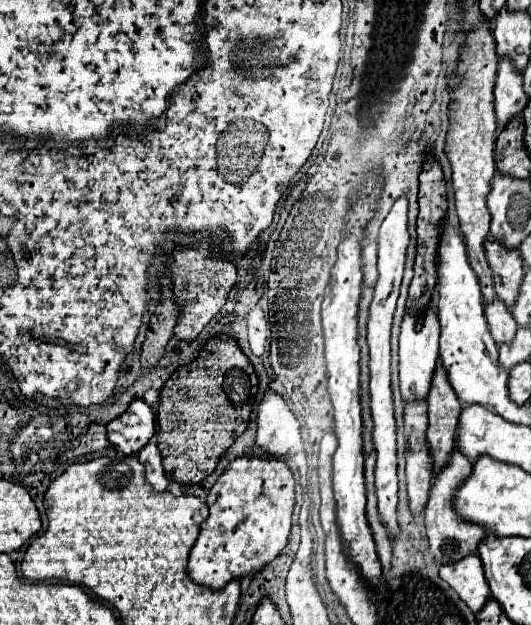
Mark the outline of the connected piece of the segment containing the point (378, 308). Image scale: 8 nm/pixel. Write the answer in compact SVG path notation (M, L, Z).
M396 199L392 211L384 219L378 237L378 283L374 289L374 299L370 305L370 321L368 321L368 345L370 345L370 407L374 419L374 445L378 453L376 461L376 493L378 493L378 513L384 519L384 525L390 535L398 533L396 523L396 503L398 503L398 459L396 459L396 419L394 419L394 403L392 403L392 389L390 389L390 329L392 329L392 315L396 309L396 299L400 293L402 273L404 273L404 259L408 247L408 199Z

